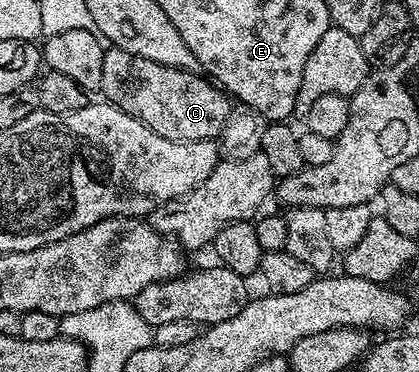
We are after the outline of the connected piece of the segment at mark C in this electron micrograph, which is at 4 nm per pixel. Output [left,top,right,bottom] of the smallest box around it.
[100,48,233,142]

